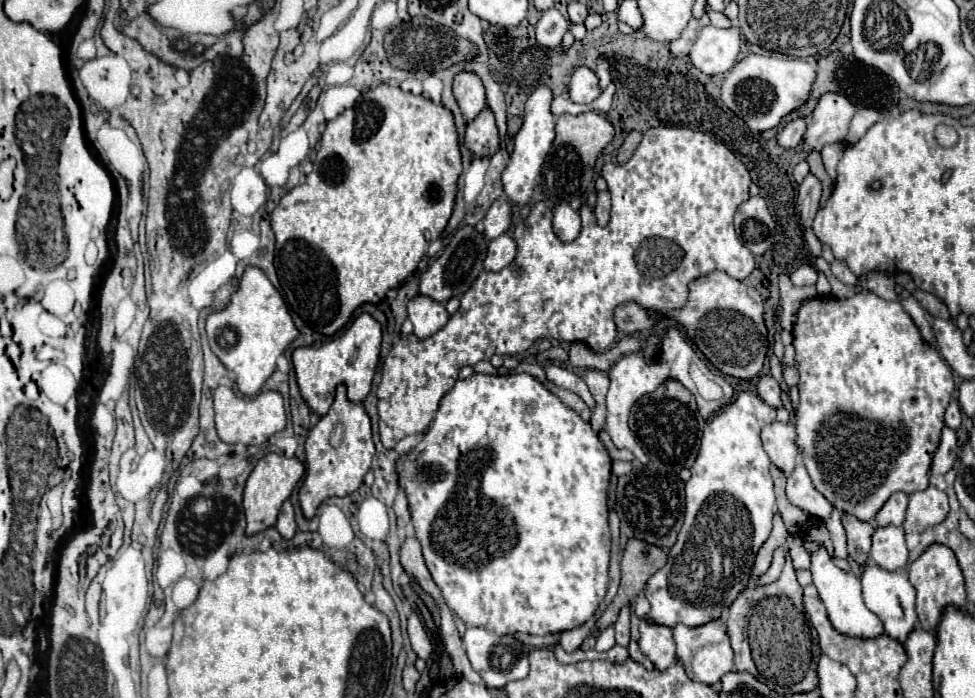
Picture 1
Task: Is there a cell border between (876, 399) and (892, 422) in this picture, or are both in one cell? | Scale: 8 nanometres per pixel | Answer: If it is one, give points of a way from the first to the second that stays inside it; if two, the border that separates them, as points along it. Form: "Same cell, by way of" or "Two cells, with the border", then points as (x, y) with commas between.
Same cell, by way of (888, 408)

